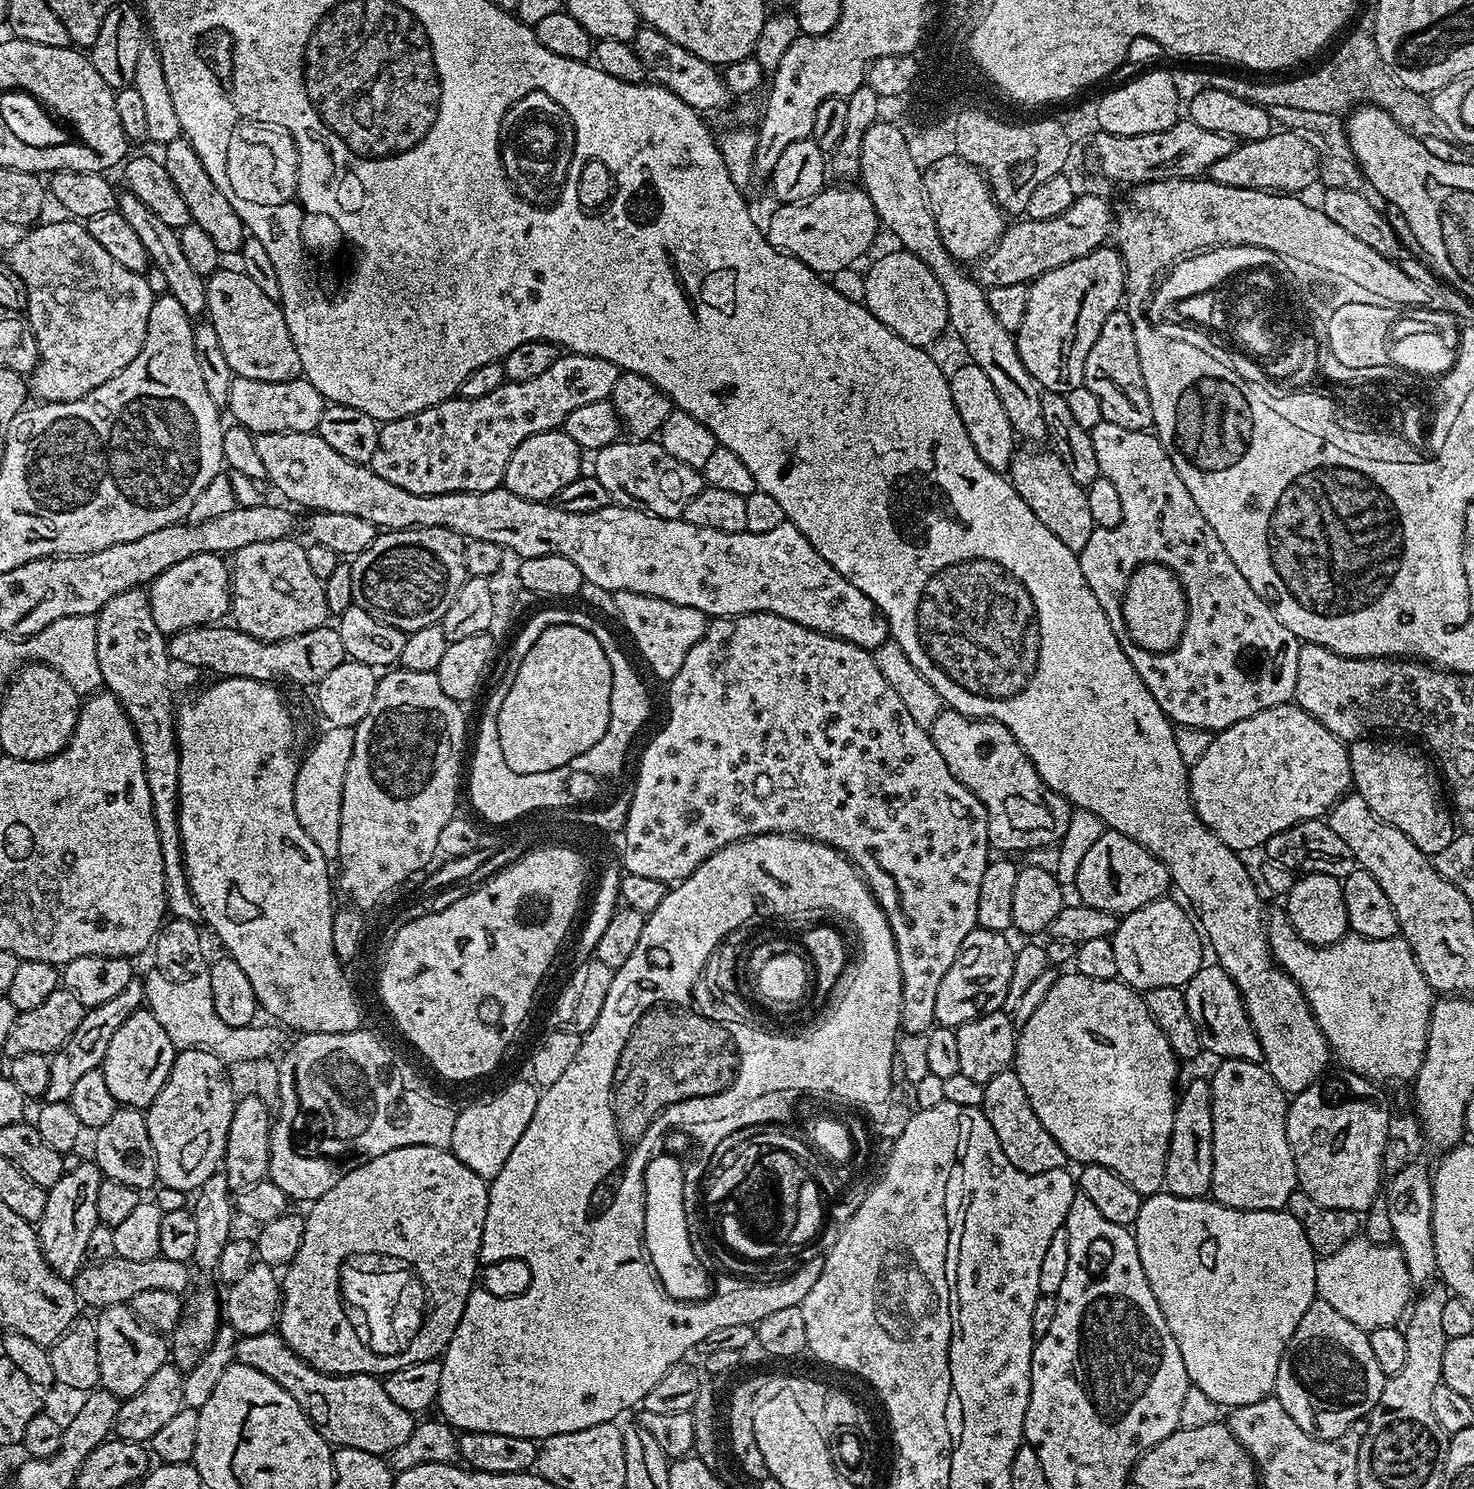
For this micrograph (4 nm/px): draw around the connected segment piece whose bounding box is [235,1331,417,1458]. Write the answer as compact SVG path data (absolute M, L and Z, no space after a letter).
M275 1331L240 1336L237 1341L235 1359L274 1378L274 1382L278 1382L278 1386L285 1388L296 1399L298 1406L302 1406L302 1410L312 1420L322 1438L326 1438L329 1444L336 1448L352 1447L354 1450L368 1451L372 1455L384 1458L389 1454L395 1454L398 1446L402 1446L416 1428L417 1421L413 1413L402 1410L402 1406L398 1406L398 1402L394 1402L394 1398L386 1394L383 1383L375 1376L369 1376L366 1372L357 1376L329 1376L327 1372L314 1370L302 1357L296 1356L294 1350L290 1350L288 1343Z

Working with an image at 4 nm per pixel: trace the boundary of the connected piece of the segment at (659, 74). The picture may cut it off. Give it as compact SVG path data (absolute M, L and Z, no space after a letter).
M647 26L637 27L634 47L645 73L666 90L678 94L678 98L682 98L682 102L686 102L686 106L690 106L694 111L709 114L708 112L712 110L733 103L732 91L725 86L721 69L698 58L698 54L690 54L686 46L678 46L678 42L670 42L666 34Z

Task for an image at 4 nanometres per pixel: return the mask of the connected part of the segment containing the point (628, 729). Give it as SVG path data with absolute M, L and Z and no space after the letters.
M589 614L583 617L585 624L590 626L607 648L611 661L611 669L615 675L615 687L610 693L610 722L606 726L606 734L586 750L582 757L584 772L588 776L616 776L624 768L624 763L628 760L628 751L632 748L632 739L640 732L640 727L648 720L648 715L652 712L652 700L648 697L648 688L644 685L642 677L636 673L634 665L628 661L626 653L620 649L620 644L616 641L616 636L601 624L595 615Z

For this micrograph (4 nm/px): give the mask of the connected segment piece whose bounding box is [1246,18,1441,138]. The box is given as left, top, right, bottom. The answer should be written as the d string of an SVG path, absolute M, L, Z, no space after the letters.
M1365 18L1321 68L1316 68L1305 76L1296 76L1293 80L1269 79L1272 88L1248 88L1246 102L1260 104L1269 110L1274 106L1290 106L1290 110L1315 110L1317 114L1330 114L1336 106L1332 104L1341 104L1344 110L1362 104L1375 104L1390 114L1390 118L1394 118L1394 122L1398 122L1398 126L1411 136L1423 138L1437 135L1441 126L1436 121L1429 97L1423 92L1402 86L1386 62L1382 62L1373 30L1374 22L1371 18Z

